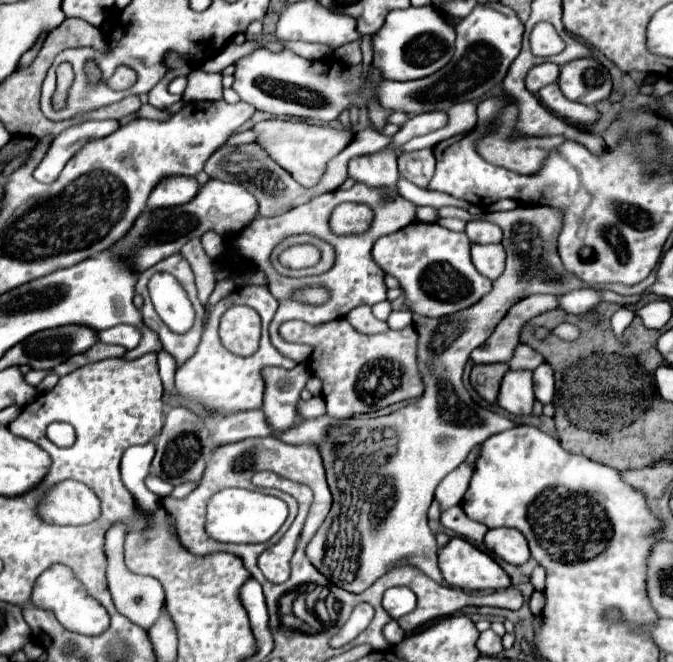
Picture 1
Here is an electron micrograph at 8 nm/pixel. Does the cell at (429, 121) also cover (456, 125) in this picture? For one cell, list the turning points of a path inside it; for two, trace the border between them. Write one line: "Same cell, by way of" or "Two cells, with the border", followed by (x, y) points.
Two cells, with the border (392, 147), (404, 145), (412, 140), (412, 138), (422, 137), (443, 128), (448, 123), (447, 111)

